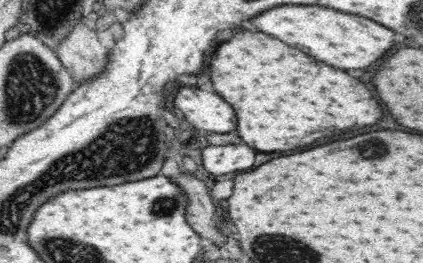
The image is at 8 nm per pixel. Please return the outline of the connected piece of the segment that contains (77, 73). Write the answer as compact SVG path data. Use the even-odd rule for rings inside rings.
M80 22L57 47L56 54L75 83L94 79L108 65L109 51L99 42L96 32Z

